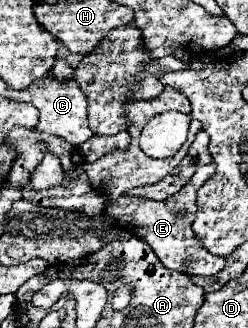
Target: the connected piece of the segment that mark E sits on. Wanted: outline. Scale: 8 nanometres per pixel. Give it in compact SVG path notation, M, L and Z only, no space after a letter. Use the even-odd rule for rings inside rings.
M209 163L201 169L197 169L197 173L189 179L189 183L181 191L177 191L173 197L167 197L163 201L121 197L119 201L109 205L107 213L121 229L133 233L135 237L141 237L155 251L155 255L159 257L159 261L167 269L181 271L181 273L187 273L187 275L203 275L203 277L217 275L225 267L225 259L203 249L203 245L197 243L197 239L193 237L193 229L191 229L191 225L195 221L195 213L197 213L197 203L195 203L197 189L213 173L215 173L215 165Z

